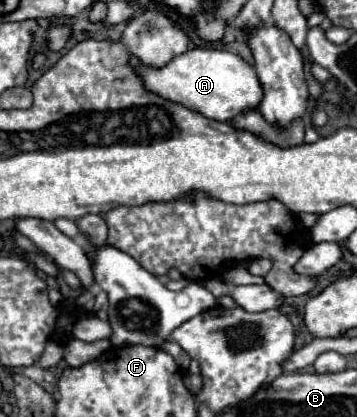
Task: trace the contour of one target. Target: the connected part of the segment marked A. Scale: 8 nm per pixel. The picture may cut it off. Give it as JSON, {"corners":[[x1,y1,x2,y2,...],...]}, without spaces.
{"corners":[[195,47,173,57,163,67,147,67,131,55,129,65,137,73,137,77,141,77,145,89,149,89,151,93,157,93,159,97,165,97,169,101,177,101,217,121,229,121,241,111,257,107,263,97,261,83,253,67,239,55,233,55,223,49]]}

